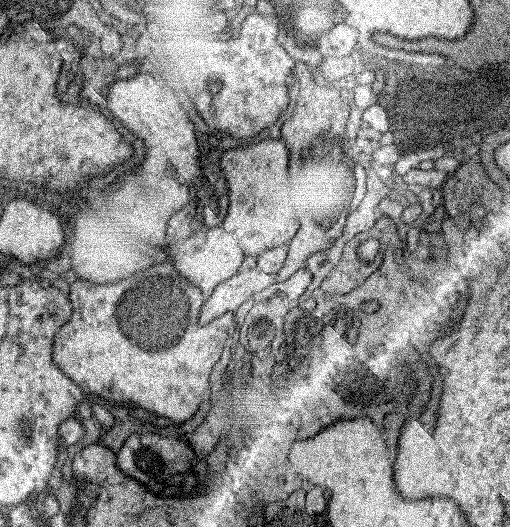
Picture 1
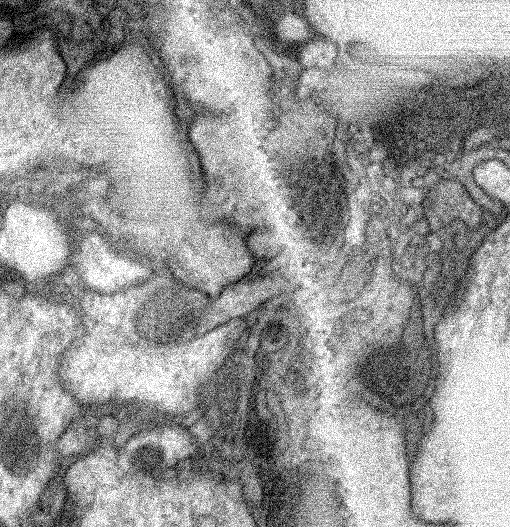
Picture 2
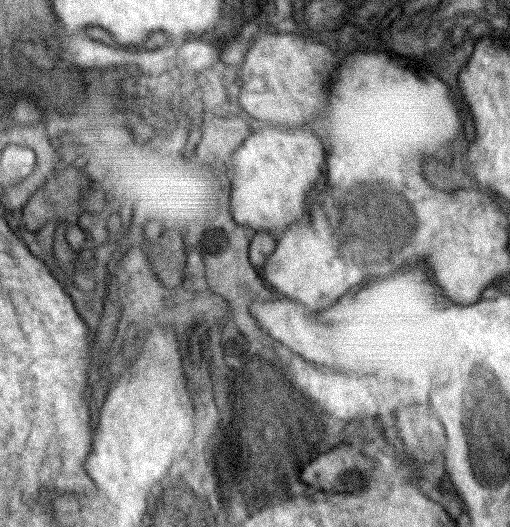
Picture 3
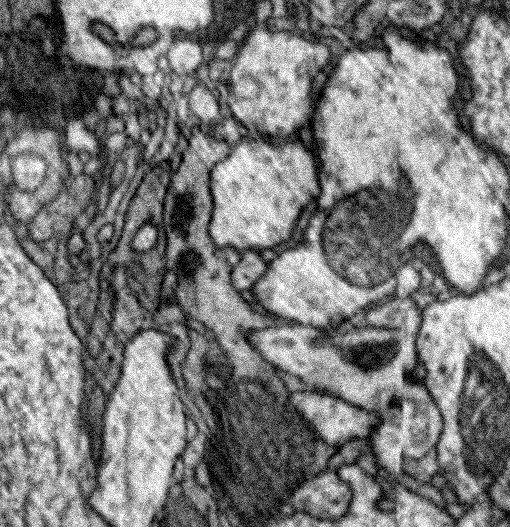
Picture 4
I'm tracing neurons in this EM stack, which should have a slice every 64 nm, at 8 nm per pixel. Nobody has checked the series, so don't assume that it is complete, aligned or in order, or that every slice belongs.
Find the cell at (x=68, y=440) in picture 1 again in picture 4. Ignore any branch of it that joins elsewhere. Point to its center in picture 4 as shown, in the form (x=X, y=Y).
(x=381, y=369)

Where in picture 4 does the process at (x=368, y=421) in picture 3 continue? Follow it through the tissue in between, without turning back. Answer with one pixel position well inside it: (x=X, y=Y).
(x=350, y=452)

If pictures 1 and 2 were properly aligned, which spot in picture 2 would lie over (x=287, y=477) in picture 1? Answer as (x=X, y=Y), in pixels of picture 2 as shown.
(x=306, y=447)

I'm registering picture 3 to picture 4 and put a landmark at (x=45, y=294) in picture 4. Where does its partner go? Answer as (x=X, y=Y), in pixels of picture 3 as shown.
(x=47, y=289)

